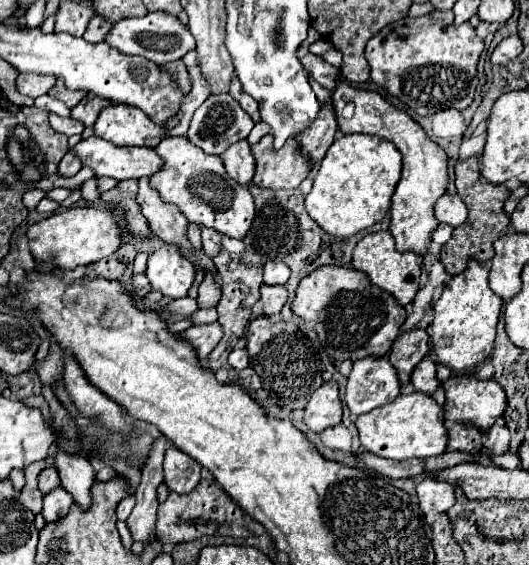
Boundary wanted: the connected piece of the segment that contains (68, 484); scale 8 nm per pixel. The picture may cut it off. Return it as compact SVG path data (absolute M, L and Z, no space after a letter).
M58 452L54 456L54 466L60 474L62 488L72 494L78 508L88 510L92 504L92 484L96 482L96 472L88 458L84 456L68 456L64 452Z

